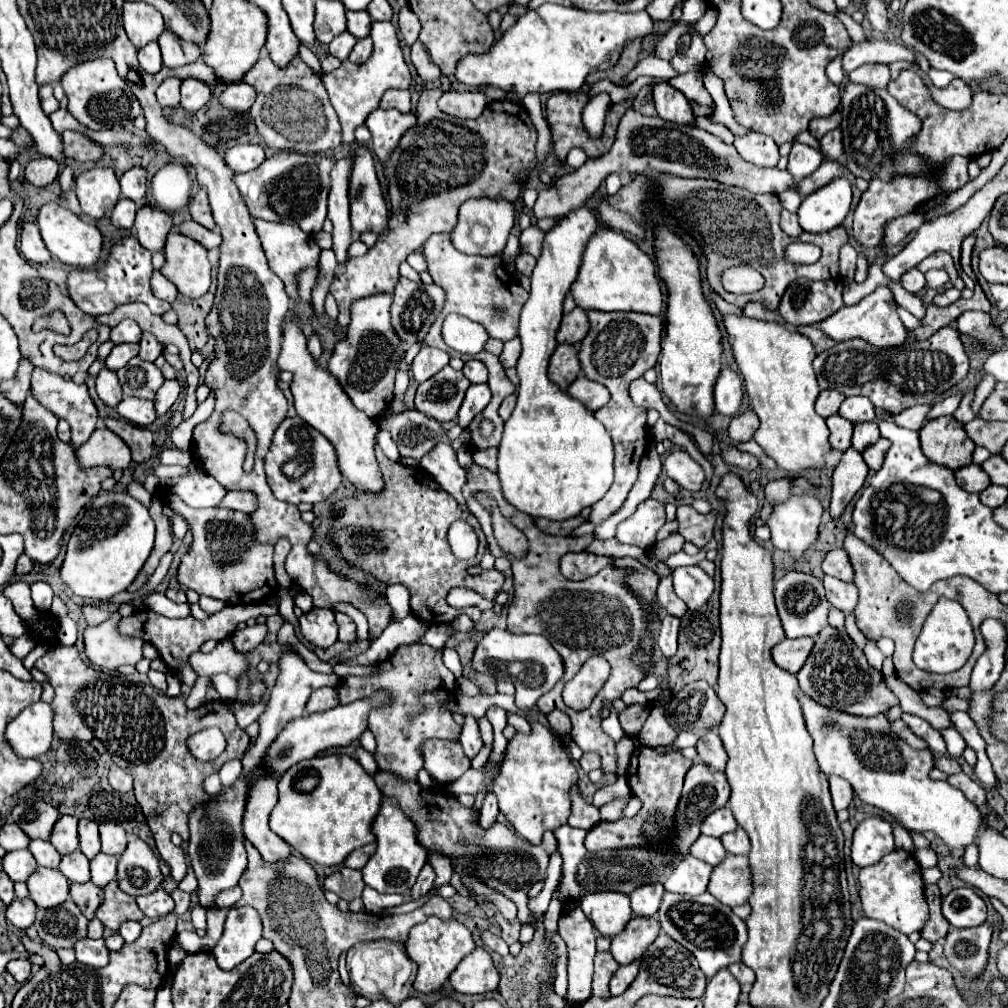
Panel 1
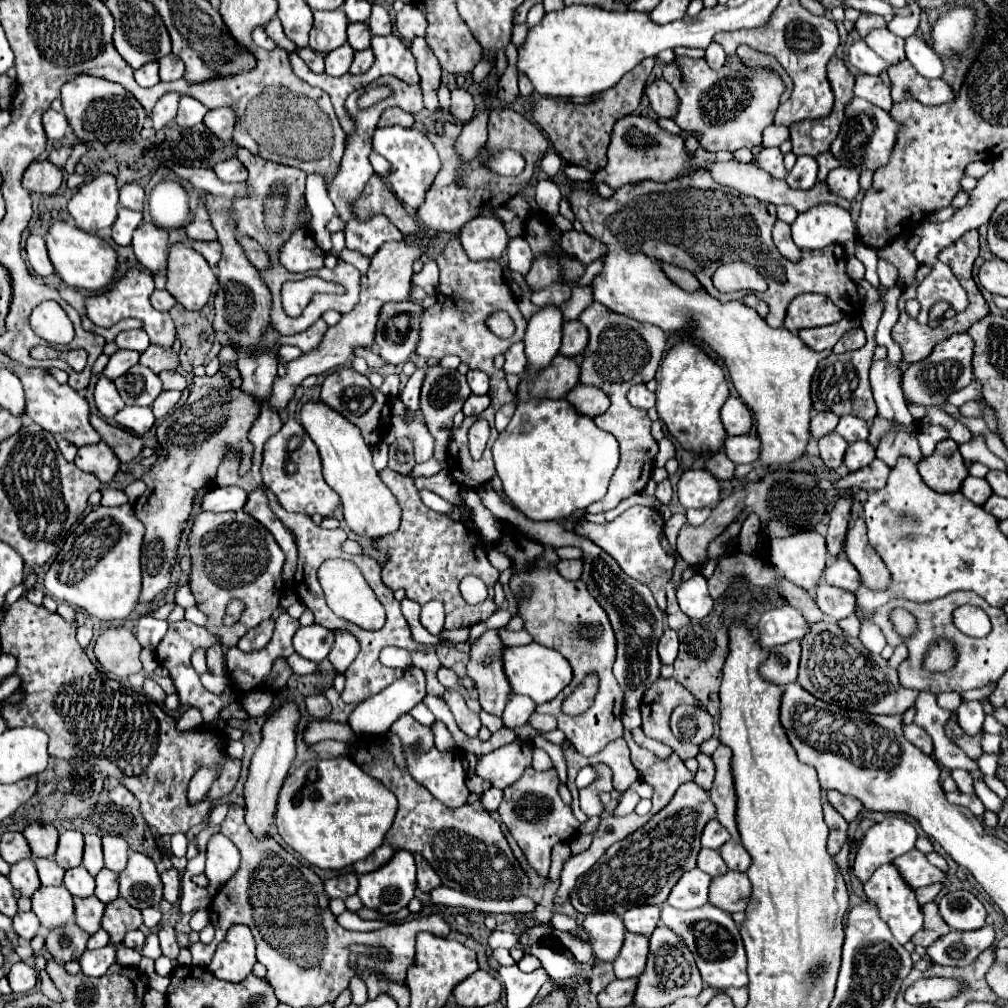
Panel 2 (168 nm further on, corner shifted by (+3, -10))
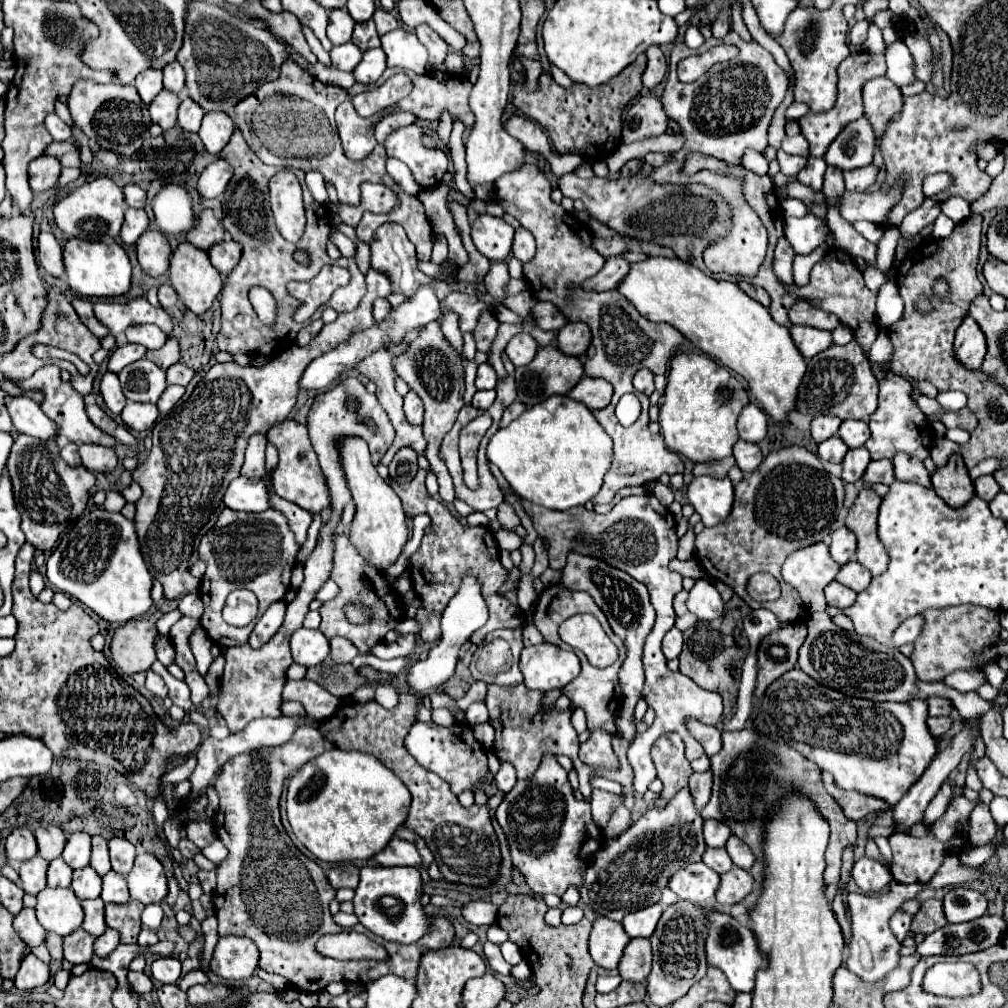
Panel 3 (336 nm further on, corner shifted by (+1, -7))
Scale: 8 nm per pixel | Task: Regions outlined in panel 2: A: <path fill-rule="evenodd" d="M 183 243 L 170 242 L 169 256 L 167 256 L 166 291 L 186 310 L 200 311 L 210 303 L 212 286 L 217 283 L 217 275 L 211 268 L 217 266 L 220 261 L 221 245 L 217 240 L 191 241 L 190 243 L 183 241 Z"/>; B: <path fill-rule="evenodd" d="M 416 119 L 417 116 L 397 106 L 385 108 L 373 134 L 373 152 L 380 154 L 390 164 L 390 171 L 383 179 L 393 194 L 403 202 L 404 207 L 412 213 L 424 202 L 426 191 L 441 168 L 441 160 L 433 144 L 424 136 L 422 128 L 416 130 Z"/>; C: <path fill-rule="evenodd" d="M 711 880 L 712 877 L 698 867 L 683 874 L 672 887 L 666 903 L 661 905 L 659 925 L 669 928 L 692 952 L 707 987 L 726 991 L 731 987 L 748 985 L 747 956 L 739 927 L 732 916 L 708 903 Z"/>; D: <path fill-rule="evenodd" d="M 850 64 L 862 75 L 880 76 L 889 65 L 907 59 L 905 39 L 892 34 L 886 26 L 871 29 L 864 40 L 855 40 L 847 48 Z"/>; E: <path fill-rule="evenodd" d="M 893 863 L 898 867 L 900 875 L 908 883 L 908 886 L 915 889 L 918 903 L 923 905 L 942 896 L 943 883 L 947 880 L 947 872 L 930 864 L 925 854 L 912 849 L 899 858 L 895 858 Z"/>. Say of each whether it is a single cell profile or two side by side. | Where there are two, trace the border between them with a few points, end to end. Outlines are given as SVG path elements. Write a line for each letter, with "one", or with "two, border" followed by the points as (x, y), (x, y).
A: two, border (190, 243), (200, 255), (211, 267)
B: two, border (415, 126), (388, 125), (377, 127)
C: two, border (666, 903), (681, 909), (693, 908), (707, 903)
D: two, border (864, 40), (869, 47), (889, 64)
E: two, border (942, 883), (930, 883), (915, 889)

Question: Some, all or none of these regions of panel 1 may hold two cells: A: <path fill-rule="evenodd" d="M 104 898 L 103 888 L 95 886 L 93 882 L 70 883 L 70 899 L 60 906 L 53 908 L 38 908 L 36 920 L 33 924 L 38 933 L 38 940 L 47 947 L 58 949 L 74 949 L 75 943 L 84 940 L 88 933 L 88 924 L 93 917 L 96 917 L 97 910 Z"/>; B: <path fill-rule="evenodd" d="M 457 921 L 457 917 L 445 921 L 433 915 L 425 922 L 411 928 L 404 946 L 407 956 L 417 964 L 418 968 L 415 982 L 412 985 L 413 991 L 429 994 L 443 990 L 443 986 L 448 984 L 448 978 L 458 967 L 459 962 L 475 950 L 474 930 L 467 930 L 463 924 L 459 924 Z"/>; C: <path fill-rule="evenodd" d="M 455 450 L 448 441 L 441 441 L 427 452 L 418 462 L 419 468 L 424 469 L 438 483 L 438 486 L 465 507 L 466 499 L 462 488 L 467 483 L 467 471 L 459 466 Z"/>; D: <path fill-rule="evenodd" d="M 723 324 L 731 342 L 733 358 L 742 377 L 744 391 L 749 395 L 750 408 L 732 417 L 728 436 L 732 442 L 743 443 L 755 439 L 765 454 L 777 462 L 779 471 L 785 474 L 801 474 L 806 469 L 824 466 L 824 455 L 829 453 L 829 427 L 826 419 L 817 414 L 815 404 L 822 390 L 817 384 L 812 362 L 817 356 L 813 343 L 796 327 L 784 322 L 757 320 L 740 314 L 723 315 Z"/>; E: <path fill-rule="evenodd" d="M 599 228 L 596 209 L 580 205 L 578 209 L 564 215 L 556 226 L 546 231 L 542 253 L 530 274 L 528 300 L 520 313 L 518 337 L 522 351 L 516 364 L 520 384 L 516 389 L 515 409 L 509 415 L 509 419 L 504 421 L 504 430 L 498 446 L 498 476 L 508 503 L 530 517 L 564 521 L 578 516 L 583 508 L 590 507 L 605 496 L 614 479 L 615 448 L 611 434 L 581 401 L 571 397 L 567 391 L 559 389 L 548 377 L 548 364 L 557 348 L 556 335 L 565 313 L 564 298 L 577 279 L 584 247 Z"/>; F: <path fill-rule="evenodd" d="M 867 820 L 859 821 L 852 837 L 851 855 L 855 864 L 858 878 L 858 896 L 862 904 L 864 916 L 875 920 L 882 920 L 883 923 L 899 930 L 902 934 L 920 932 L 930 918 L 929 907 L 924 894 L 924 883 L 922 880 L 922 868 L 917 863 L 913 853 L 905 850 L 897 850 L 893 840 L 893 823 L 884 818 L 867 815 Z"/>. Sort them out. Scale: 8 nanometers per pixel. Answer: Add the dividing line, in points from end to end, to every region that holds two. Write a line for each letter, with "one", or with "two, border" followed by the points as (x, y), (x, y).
A: two, border (70, 899), (78, 910), (89, 921)
B: one
C: one
D: two, border (749, 408), (753, 410), (759, 421), (758, 427), (753, 434), (754, 437)
E: one
F: two, border (895, 849), (886, 853), (871, 865), (864, 865), (858, 869)

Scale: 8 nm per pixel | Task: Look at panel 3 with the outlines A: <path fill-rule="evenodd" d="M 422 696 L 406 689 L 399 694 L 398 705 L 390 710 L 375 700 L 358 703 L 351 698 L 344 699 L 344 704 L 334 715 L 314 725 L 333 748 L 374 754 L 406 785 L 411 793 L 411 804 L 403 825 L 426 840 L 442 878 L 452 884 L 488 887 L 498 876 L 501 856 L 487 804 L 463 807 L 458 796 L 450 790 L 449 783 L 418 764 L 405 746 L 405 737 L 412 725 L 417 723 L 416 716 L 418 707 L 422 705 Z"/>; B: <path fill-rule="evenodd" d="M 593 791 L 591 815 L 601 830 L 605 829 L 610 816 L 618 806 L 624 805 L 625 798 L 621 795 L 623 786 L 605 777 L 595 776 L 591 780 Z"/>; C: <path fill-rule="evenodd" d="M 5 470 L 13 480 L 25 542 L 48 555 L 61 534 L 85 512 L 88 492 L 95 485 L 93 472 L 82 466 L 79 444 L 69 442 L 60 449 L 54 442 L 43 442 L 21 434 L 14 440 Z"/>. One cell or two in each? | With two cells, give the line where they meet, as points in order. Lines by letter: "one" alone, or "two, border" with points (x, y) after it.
A: one
B: two, border (593, 789), (599, 788), (620, 794)
C: two, border (60, 449), (59, 456), (68, 465), (72, 468), (81, 466)

